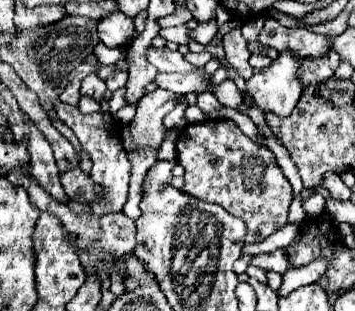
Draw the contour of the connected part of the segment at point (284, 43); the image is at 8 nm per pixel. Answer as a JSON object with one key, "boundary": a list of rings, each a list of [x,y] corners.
{"boundary":[[[267,18],[265,26],[259,34],[259,38],[249,44],[251,54],[261,54],[265,56],[265,46],[273,48],[275,52],[291,52],[297,60],[315,60],[327,54],[331,38],[307,32],[307,28],[285,28],[277,20]]]}

